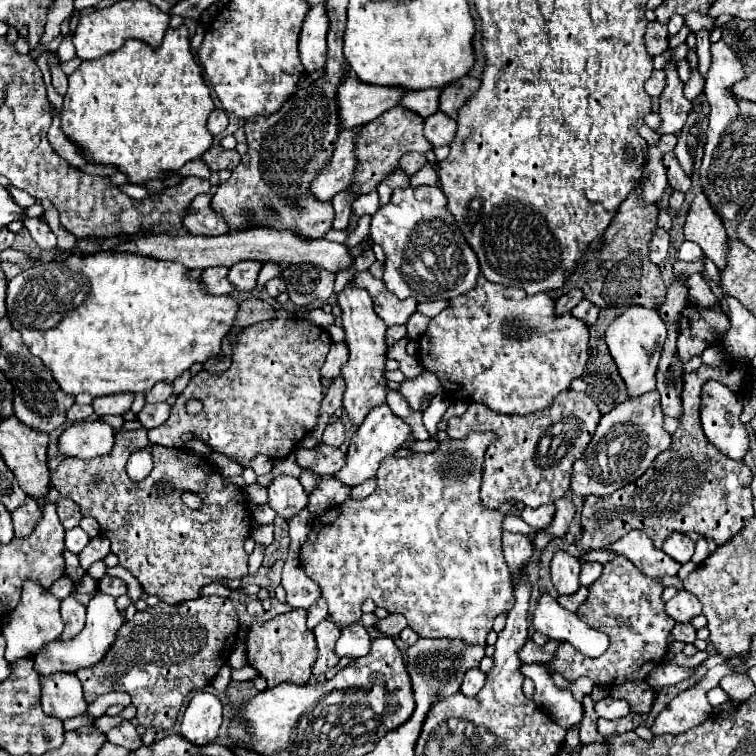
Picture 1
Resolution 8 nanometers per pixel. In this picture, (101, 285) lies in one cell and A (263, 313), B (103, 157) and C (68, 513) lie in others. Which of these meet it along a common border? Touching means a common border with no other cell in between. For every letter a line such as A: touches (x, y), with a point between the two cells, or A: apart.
A: touches (236, 314)
B: apart
C: apart

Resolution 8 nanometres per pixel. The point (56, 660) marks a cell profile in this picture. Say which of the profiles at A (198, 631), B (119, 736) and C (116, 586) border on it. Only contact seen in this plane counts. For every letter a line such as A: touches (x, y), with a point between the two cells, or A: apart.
A: touches (105, 655)
B: apart
C: touches (107, 594)

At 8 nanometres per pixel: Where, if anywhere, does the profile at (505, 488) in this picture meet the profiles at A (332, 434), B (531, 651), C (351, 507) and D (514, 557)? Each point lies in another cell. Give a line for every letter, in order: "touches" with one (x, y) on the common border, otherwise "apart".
A: apart
B: apart
C: touches (483, 462)
D: apart

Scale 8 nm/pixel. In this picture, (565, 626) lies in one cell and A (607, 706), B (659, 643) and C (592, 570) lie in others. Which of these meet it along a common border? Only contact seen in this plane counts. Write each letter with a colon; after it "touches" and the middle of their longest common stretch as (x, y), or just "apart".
A: apart
B: touches (587, 655)
C: apart

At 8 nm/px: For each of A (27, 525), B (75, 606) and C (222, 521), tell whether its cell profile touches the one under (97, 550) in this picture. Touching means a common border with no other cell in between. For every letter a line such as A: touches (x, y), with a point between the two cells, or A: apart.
A: apart
B: apart
C: touches (108, 540)

